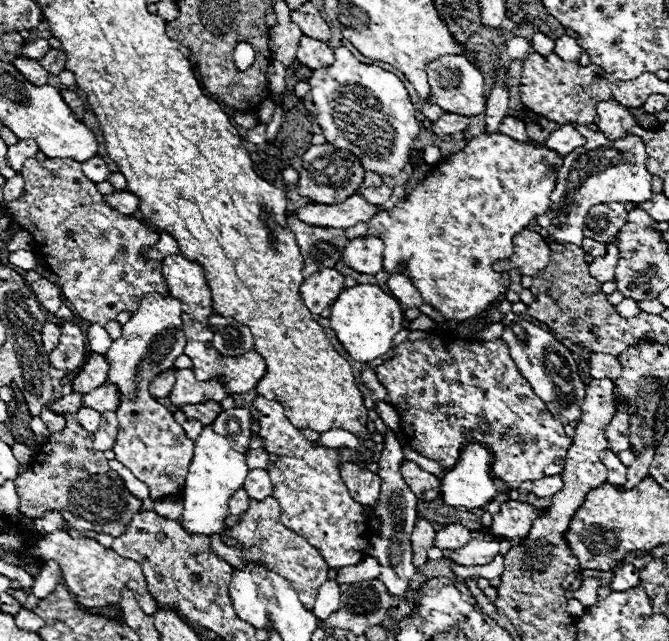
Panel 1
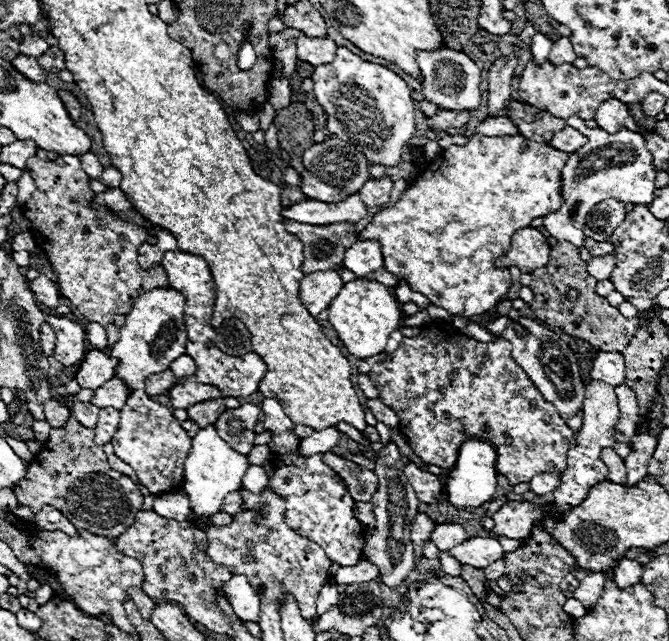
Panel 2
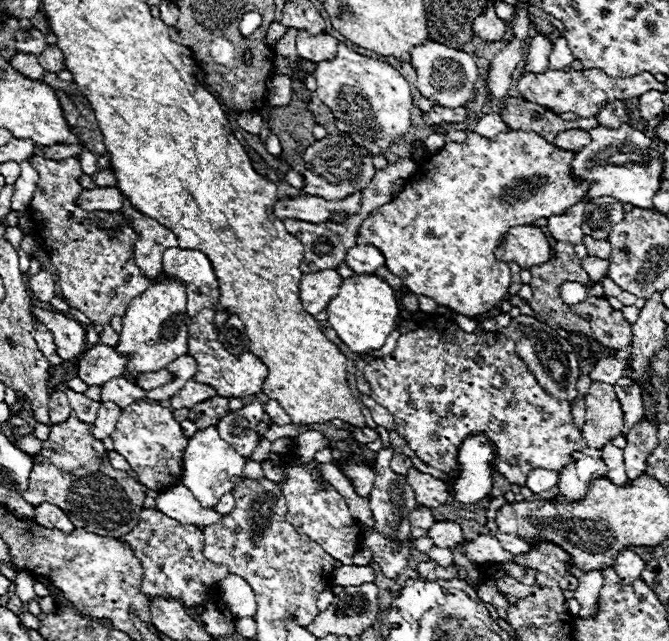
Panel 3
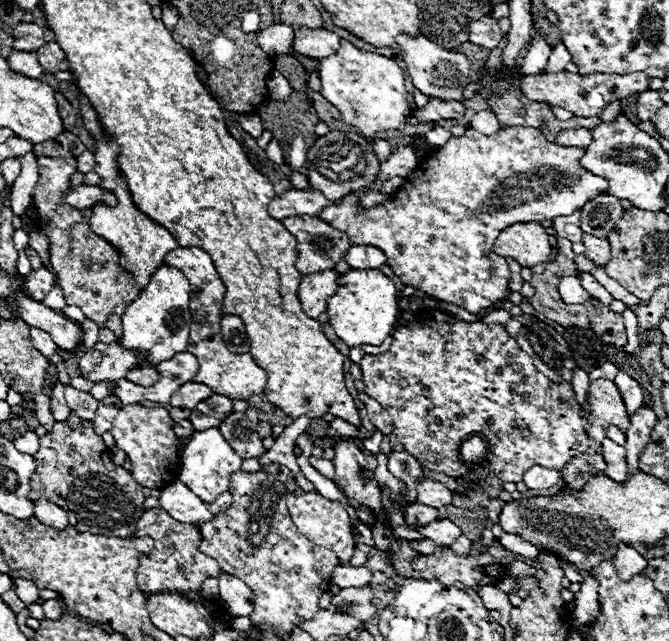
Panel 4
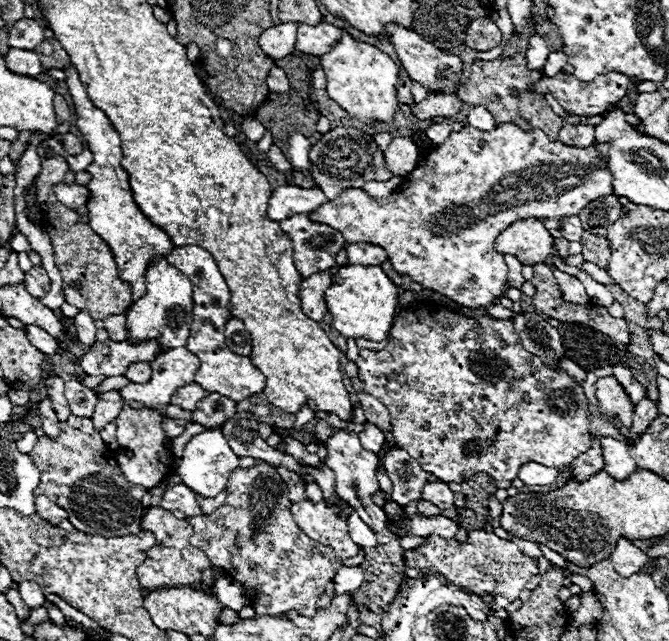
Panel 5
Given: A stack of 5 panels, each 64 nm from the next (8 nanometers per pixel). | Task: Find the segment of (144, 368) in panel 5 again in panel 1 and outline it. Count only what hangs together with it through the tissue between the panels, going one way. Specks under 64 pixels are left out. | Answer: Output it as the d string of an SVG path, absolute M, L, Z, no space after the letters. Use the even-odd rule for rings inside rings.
M168 370L168 372L162 372L160 376L154 376L154 380L150 382L148 388L150 388L152 396L156 396L156 398L166 398L166 396L170 394L174 382L176 382L174 370Z

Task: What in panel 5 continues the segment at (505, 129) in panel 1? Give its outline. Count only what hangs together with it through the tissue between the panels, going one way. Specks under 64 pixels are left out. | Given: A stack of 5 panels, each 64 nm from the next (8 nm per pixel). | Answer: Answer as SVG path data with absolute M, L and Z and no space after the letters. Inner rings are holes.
M472 106L472 108L468 110L466 122L468 122L470 126L484 128L484 130L492 130L492 128L496 126L496 122L494 122L492 114L490 114L486 108L482 108L482 106Z

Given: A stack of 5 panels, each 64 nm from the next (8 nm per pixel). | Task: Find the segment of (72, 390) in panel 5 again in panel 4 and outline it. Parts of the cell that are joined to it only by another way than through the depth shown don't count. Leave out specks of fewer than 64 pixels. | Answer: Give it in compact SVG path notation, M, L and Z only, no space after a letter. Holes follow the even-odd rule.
M66 386L64 390L64 396L66 396L66 402L70 406L70 410L80 416L82 420L92 420L94 418L94 412L98 408L98 400L90 394L90 392L82 392L82 390L76 390L74 386Z

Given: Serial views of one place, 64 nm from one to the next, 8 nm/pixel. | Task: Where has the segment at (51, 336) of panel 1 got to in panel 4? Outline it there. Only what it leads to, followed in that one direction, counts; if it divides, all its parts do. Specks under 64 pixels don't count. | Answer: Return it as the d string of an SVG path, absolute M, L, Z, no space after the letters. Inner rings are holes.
M34 326L30 328L30 340L32 340L32 344L34 344L44 356L52 356L52 354L58 352L58 346L52 342L50 334L44 332L44 330L40 330L40 328L34 328Z

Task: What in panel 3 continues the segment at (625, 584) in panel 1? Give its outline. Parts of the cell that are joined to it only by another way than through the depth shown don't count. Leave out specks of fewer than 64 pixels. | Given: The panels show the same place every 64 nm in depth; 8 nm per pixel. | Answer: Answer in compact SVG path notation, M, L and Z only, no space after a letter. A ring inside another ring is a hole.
M628 548L620 550L620 554L618 554L618 558L616 558L616 564L614 564L614 568L616 568L616 572L618 572L618 578L620 578L620 582L624 582L624 584L630 584L632 580L640 578L644 566L646 566L646 562L644 562L636 552L632 552L632 550L628 550Z

